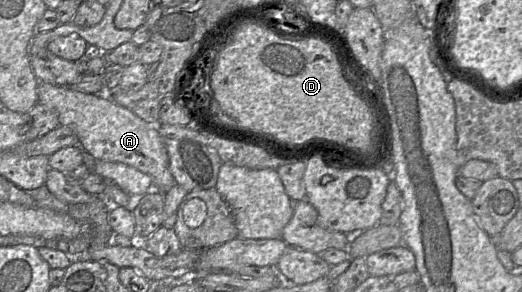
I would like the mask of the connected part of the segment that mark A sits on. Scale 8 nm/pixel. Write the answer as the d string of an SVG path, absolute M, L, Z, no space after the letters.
M39 82L38 103L57 112L60 125L75 131L78 145L91 158L119 162L135 168L149 175L153 179L154 189L163 194L176 185L169 171L167 150L159 135L158 125L149 124L116 104L107 93L84 93L68 86Z

